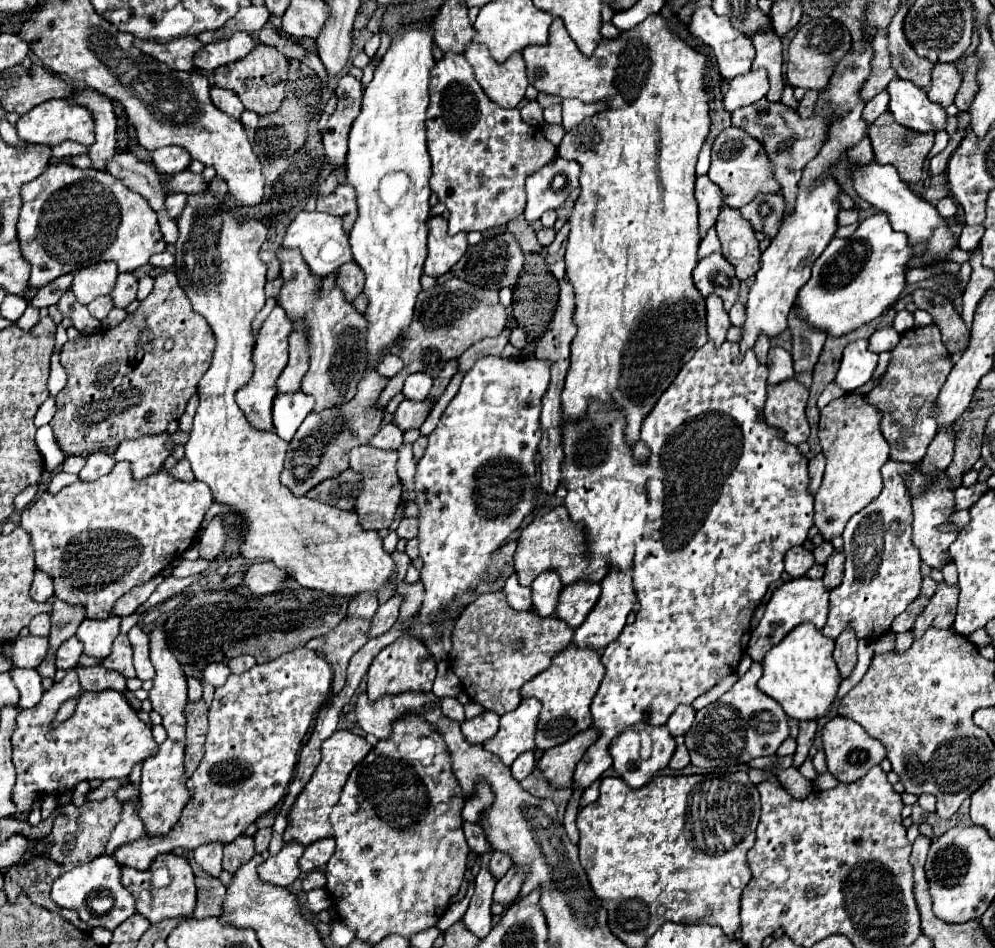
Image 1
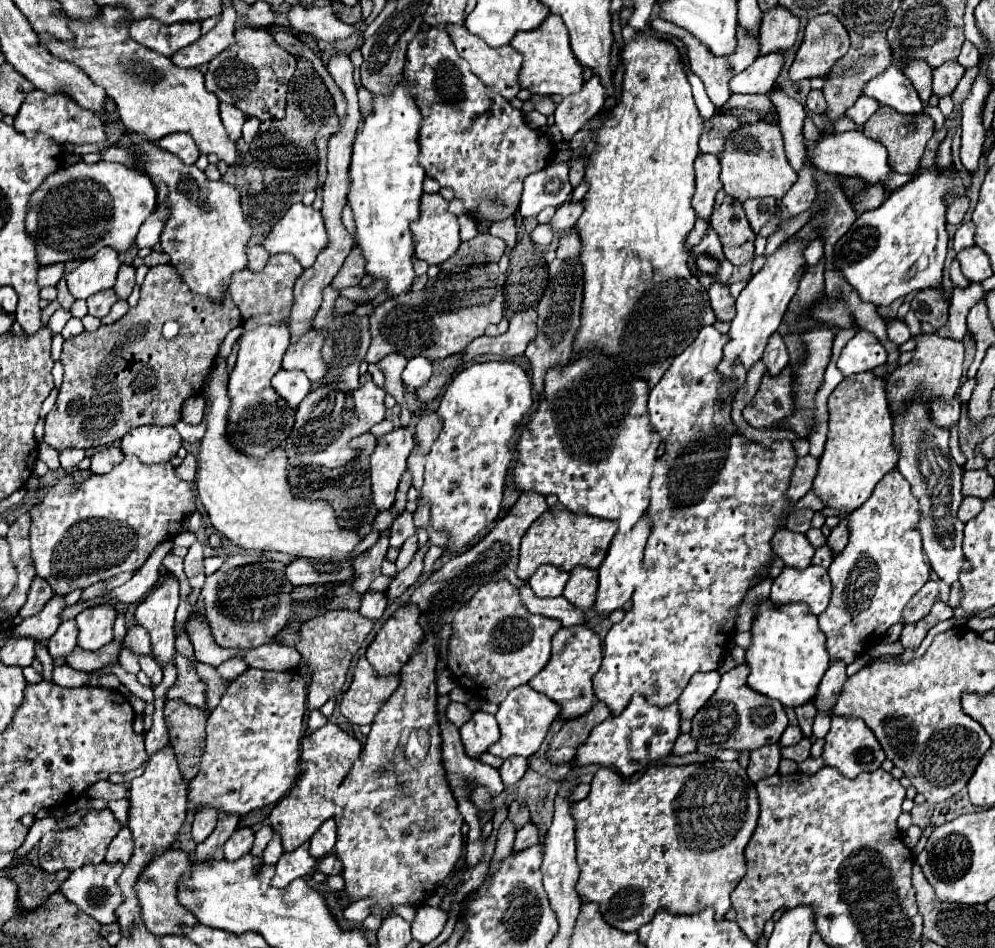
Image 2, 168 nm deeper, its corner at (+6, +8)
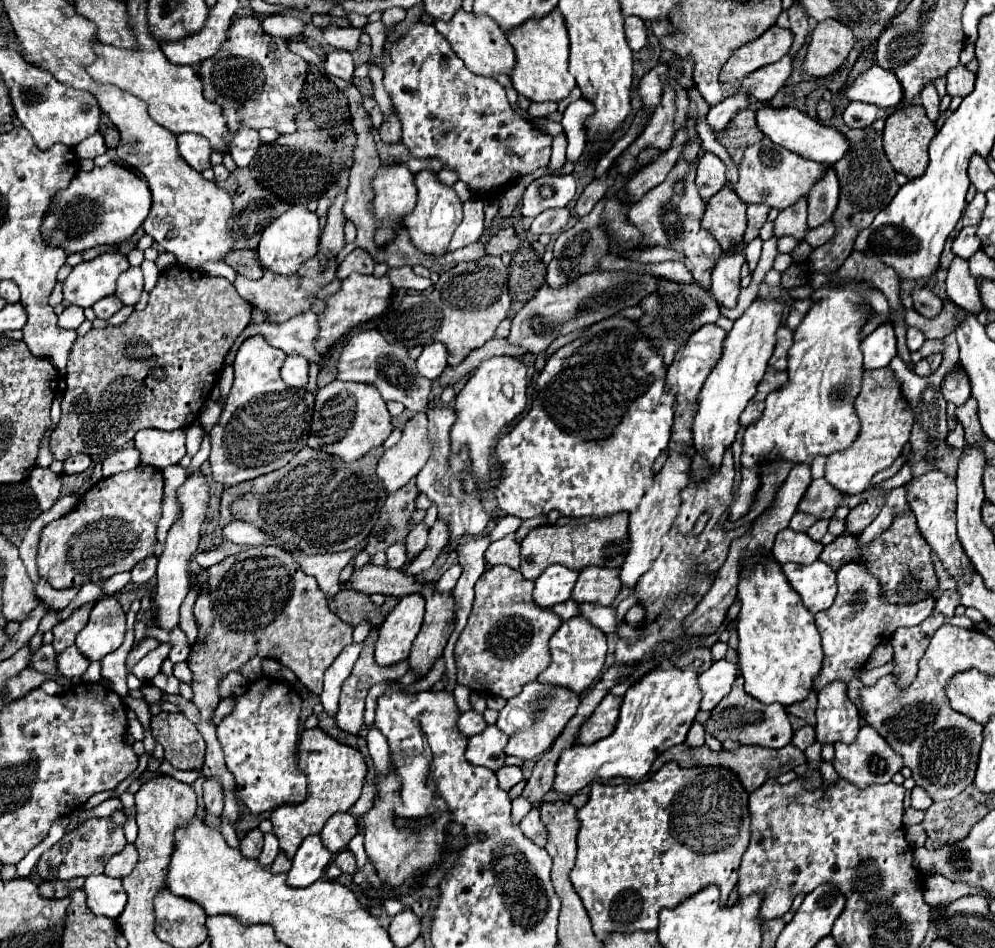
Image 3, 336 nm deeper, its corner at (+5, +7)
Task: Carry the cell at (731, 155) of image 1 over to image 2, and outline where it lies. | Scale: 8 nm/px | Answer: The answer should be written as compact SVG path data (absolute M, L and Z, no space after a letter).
M759 120L755 124L739 126L735 132L731 132L727 144L723 146L723 152L717 158L721 164L723 190L739 202L761 196L783 198L797 180L797 172L789 166L785 158L781 130L771 122Z

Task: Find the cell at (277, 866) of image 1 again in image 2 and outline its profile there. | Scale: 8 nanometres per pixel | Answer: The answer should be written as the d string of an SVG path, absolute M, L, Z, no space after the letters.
M309 842L301 844L293 852L283 852L279 862L275 864L275 876L271 880L273 888L285 888L291 880L309 874L315 868L317 860L309 854Z

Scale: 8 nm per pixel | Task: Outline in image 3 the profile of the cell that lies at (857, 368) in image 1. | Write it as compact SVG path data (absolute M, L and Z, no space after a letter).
M892 323L880 325L872 335L862 341L864 353L864 369L880 369L888 367L896 357L896 335Z

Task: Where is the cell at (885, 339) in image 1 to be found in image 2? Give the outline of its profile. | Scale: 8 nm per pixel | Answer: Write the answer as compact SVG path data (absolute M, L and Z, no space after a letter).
M895 318L891 324L887 324L887 336L889 336L891 342L895 342L899 346L899 344L903 344L911 338L911 332L909 332L909 328L903 320Z

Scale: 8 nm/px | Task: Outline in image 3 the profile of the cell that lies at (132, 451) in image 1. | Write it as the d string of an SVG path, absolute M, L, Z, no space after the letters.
M142 429L134 437L136 449L142 453L142 465L164 469L176 465L186 455L186 431Z

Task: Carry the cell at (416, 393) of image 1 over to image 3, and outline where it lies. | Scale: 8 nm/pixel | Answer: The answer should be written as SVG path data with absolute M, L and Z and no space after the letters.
M432 343L428 347L424 347L422 355L418 357L418 373L428 377L428 379L436 379L440 377L440 373L446 369L446 345L444 343Z

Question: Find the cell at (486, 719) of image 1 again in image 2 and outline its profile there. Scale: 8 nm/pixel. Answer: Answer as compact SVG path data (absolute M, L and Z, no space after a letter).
M477 710L471 720L467 720L467 724L461 726L459 730L463 746L467 756L477 758L479 754L483 754L495 740L499 740L499 726L493 714Z

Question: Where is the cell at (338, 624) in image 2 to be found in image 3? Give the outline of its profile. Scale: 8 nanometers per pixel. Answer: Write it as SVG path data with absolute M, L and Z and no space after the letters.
M250 547L244 549L236 555L226 557L224 561L220 561L218 565L212 565L208 569L208 577L210 577L210 601L212 601L212 613L214 613L214 627L212 633L206 641L206 645L196 651L190 653L190 669L194 673L194 683L192 683L192 691L194 691L194 699L192 703L200 709L202 713L202 721L198 723L198 731L202 733L204 741L206 741L206 763L204 763L204 777L218 777L220 783L224 785L224 807L222 815L228 821L236 821L238 819L238 805L236 805L234 787L234 777L228 773L226 765L224 765L224 753L220 747L220 741L216 737L216 727L212 725L212 713L218 705L218 683L222 681L222 677L226 677L230 671L240 669L250 657L258 655L258 657L272 657L276 661L280 661L284 667L292 669L298 677L298 681L312 693L320 695L322 693L322 675L324 671L332 665L332 661L340 655L340 651L352 643L352 625L342 623L336 615L330 613L328 603L324 593L320 591L318 583L314 577L306 575L300 565L292 559L292 555L280 547Z

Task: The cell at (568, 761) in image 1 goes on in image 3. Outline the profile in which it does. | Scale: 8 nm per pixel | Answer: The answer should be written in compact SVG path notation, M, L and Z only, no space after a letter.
M606 695L602 699L602 703L592 713L592 717L580 727L580 733L578 733L580 745L590 745L594 741L608 737L608 733L612 733L620 713L620 701L622 697L616 697L616 695Z

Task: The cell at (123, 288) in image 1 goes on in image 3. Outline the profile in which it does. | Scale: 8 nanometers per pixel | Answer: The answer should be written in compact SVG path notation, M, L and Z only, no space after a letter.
M130 267L128 271L124 271L118 277L118 285L116 285L116 297L124 303L124 305L136 305L140 301L144 289L144 281L142 281L142 271L140 267Z

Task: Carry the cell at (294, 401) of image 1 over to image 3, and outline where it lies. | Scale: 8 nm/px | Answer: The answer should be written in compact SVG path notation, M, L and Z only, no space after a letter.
M288 355L282 365L282 379L292 387L304 389L308 385L308 361L300 355Z

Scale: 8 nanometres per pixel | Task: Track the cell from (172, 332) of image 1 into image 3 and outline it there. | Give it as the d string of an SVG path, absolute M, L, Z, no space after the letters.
M168 267L162 271L144 311L134 311L126 323L106 329L92 329L76 339L72 347L66 391L62 397L62 417L50 437L50 453L58 461L70 455L100 455L108 449L120 449L134 439L138 429L154 427L162 431L186 429L206 403L218 373L222 371L228 349L250 321L252 305L240 299L234 285L222 277L208 277L200 271L184 267Z

